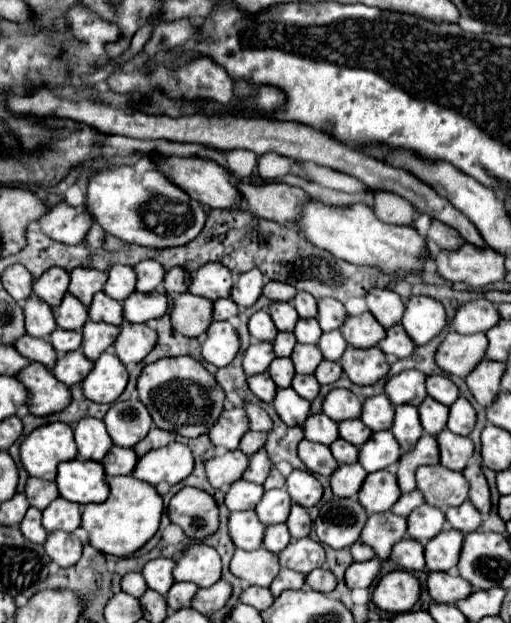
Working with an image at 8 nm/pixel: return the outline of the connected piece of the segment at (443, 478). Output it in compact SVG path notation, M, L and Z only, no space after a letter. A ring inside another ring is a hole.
M441 464L419 466L415 472L417 490L421 490L427 504L447 510L467 500L467 480L461 472L447 470Z

